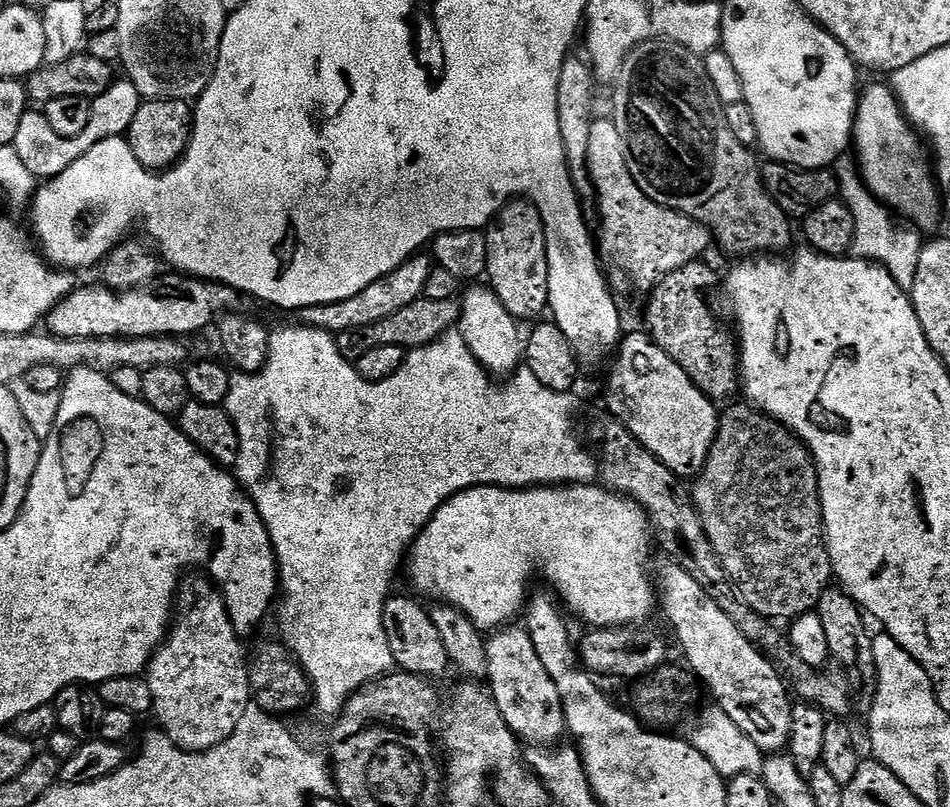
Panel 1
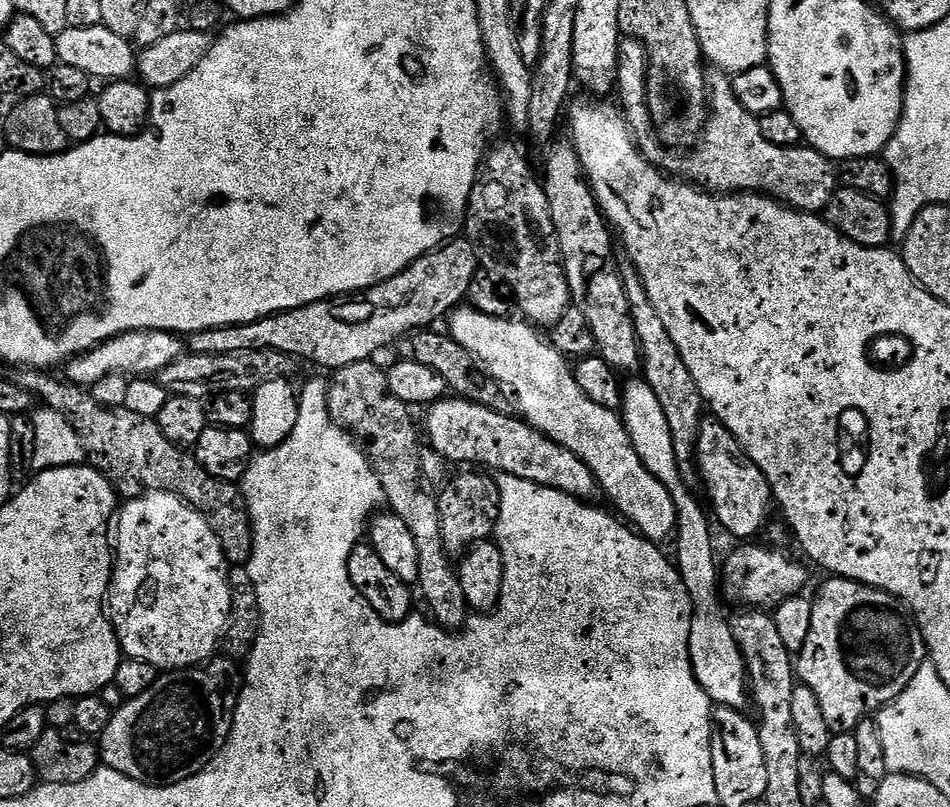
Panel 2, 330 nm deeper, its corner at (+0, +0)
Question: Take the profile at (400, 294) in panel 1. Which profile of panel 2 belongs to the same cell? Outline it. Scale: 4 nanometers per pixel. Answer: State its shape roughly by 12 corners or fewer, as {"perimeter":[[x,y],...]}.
{"perimeter":[[477,245],[277,312],[266,347],[329,370],[372,360],[467,301]]}

